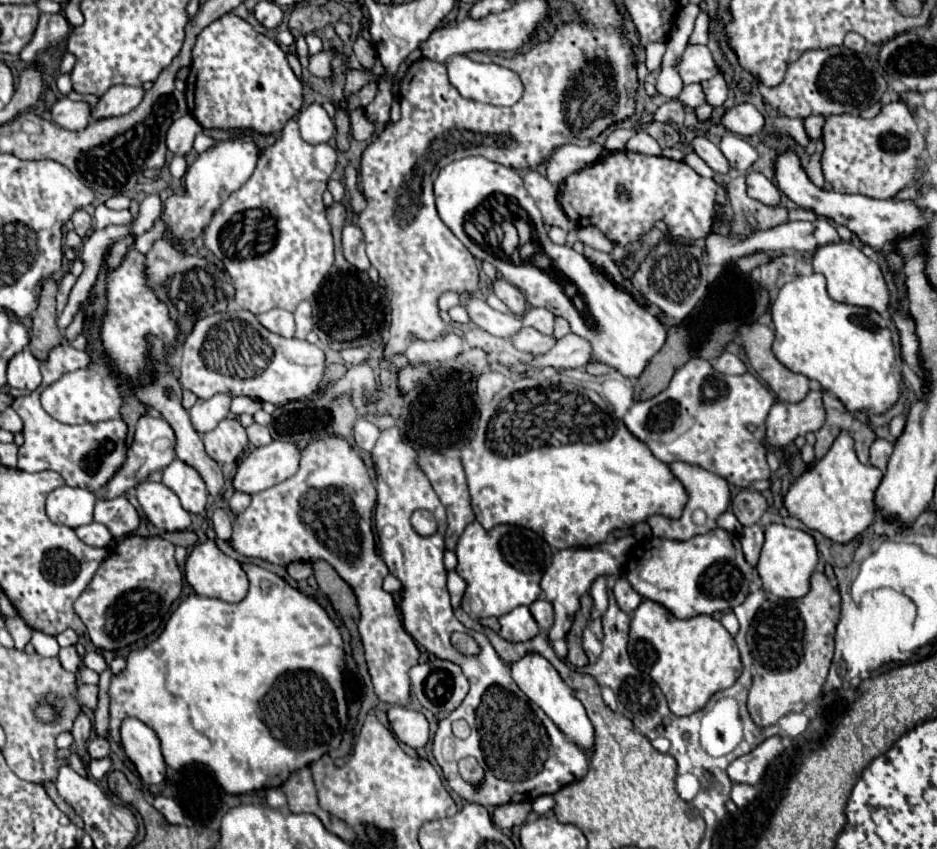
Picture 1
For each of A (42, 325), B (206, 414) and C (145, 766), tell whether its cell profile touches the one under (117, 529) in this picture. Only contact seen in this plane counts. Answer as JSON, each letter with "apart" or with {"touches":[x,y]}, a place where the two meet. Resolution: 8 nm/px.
{"A":"apart","B":"apart","C":"apart"}

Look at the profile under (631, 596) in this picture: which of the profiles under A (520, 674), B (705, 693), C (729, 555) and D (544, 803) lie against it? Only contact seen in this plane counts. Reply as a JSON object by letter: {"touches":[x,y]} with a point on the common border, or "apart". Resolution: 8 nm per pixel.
{"A":"apart","B":{"touches":[637,607]},"C":{"touches":[632,586]},"D":"apart"}

